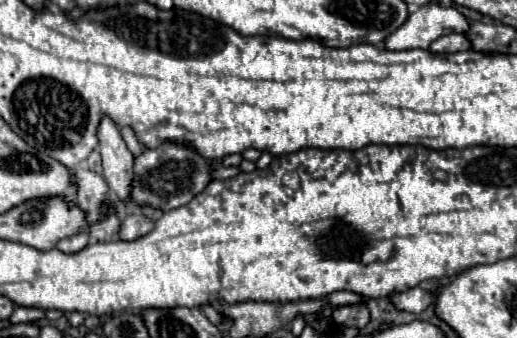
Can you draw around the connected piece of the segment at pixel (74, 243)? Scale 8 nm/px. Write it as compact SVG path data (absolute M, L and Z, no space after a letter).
M81 232L81 234L75 234L71 238L65 238L57 244L57 248L65 254L75 254L75 252L81 252L85 246L89 244L89 234L87 232Z

